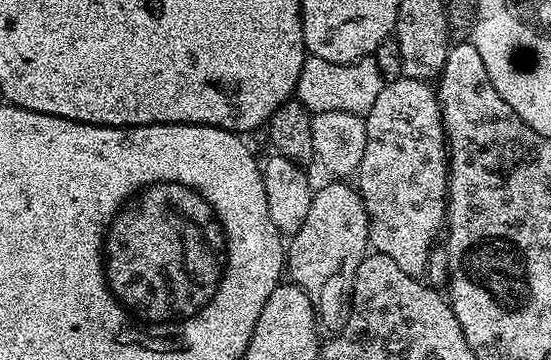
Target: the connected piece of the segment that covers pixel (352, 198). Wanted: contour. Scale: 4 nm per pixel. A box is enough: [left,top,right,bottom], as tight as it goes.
[285,181,369,333]

